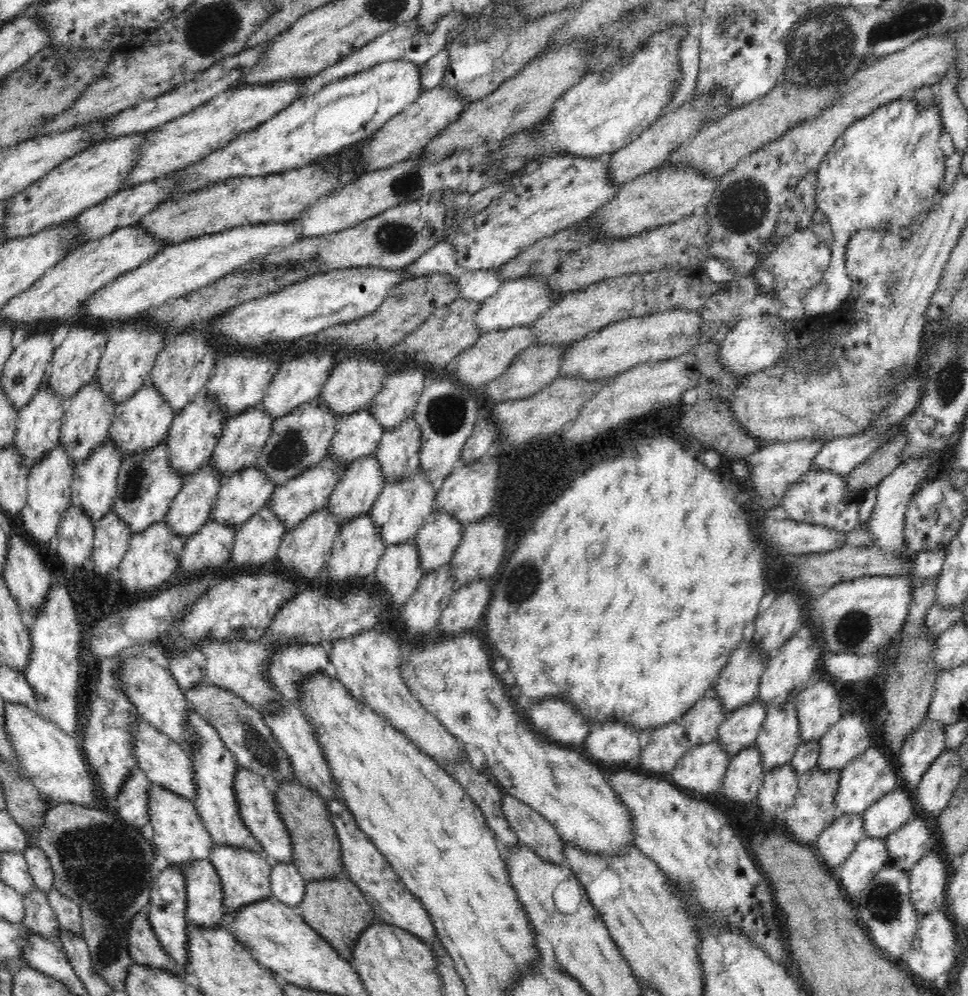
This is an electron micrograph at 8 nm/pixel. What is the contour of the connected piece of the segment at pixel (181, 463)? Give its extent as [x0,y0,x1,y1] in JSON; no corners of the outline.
[167,387,226,477]

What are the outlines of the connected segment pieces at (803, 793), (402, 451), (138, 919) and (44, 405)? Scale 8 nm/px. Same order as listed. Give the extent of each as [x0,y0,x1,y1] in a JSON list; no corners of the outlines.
[[781,766,841,846],[375,417,421,482],[126,910,187,978],[14,377,65,469]]

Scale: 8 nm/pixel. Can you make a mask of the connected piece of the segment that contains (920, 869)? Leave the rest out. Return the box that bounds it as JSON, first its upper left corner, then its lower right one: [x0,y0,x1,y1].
[909,849,948,920]

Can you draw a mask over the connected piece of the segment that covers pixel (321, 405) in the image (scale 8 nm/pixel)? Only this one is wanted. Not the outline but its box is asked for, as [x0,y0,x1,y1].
[257,396,337,486]

